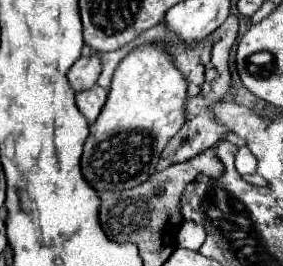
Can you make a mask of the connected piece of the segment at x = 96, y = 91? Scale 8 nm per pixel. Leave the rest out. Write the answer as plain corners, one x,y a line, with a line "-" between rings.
95,85
93,89
81,91
77,95
77,107
79,107
79,111
85,115
85,119
89,123
93,123
99,117
105,101
107,101
107,89
103,89
99,85

